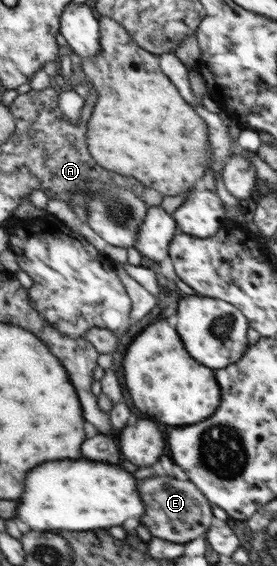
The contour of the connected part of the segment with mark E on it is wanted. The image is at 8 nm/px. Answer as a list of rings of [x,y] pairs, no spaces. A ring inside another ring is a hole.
[[[150,476],[139,483],[139,500],[142,502],[143,514],[138,523],[151,534],[151,538],[165,539],[173,543],[187,543],[195,537],[205,535],[210,529],[212,505],[207,502],[202,492],[189,480],[169,476]]]

